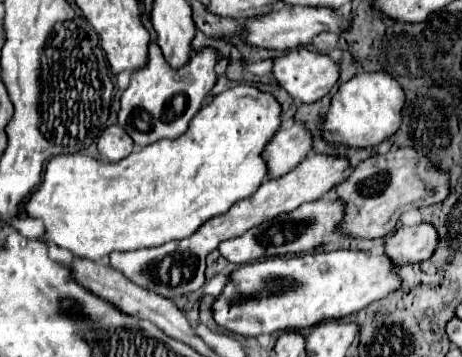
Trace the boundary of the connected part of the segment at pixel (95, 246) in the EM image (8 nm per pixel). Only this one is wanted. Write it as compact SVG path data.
M237 85L217 95L191 121L187 133L177 141L157 141L149 147L137 147L117 163L97 161L85 155L59 155L45 167L39 189L31 193L25 209L31 217L43 219L45 239L69 249L75 257L99 261L113 251L127 247L159 247L173 239L193 235L207 219L223 215L237 201L255 193L267 179L267 167L261 157L267 141L277 133L281 123L281 105L267 93L259 93L251 85Z

